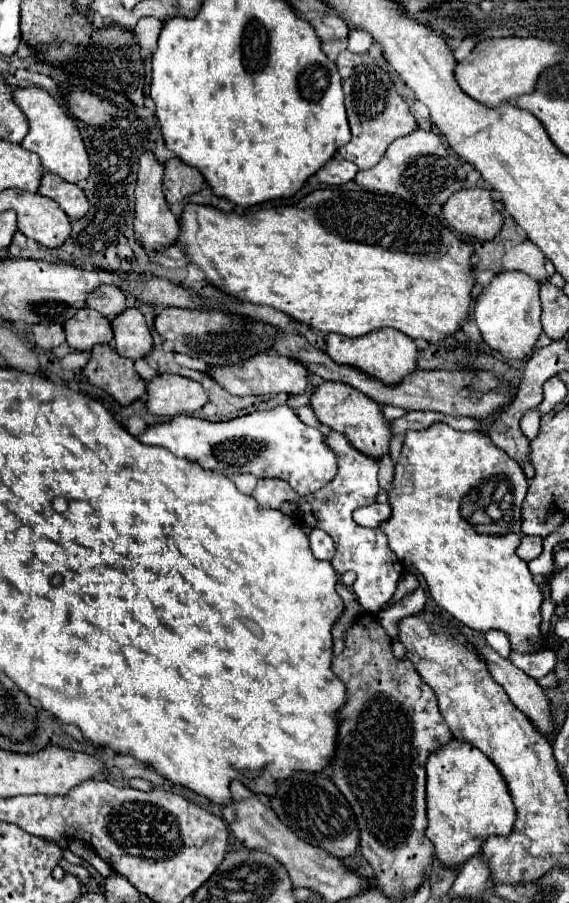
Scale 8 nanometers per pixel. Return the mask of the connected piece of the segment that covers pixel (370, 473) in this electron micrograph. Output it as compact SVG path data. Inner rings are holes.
M331 431L327 435L327 445L337 455L339 473L323 489L315 491L313 495L297 497L295 491L281 479L259 479L257 487L253 489L253 497L257 499L257 503L261 507L267 507L267 509L279 509L283 503L291 503L301 513L301 519L299 519L301 525L319 527L319 529L327 531L337 545L337 553L333 557L331 565L335 567L335 571L339 575L343 575L347 571L357 573L353 593L357 595L357 601L361 603L361 607L367 613L375 615L393 597L393 593L397 589L397 581L399 581L401 571L403 571L403 565L399 563L399 559L391 557L391 549L387 545L387 535L383 535L383 531L379 531L379 527L377 529L361 527L351 517L351 513L357 507L363 507L363 505L377 501L377 491L379 491L379 485L377 485L379 465L377 463L379 461L353 449L351 443L347 439L343 439L343 435L337 431Z

